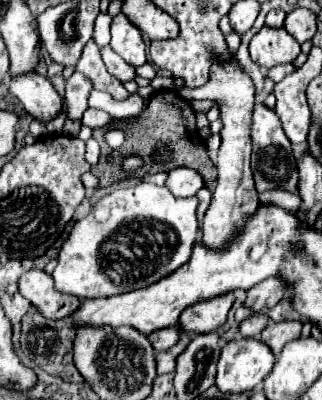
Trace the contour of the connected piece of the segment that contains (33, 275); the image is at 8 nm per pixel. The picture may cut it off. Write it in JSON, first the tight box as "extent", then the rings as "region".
{"extent":[20,270,80,318],"region":[[[28,270],[20,276],[20,294],[28,298],[44,316],[64,318],[80,306],[76,296],[68,296],[54,288],[54,280],[44,270]]]}

